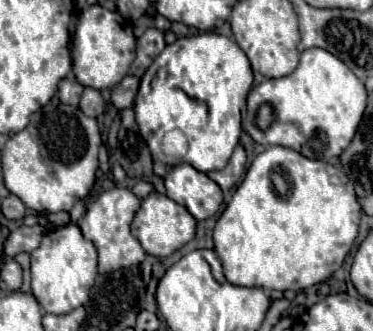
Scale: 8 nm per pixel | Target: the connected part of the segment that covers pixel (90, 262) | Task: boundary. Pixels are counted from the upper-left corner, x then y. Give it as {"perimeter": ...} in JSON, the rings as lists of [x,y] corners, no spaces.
{"perimeter":[[[76,225],[48,231],[32,257],[32,293],[46,313],[62,315],[86,303],[96,281],[96,247],[82,237]]]}

